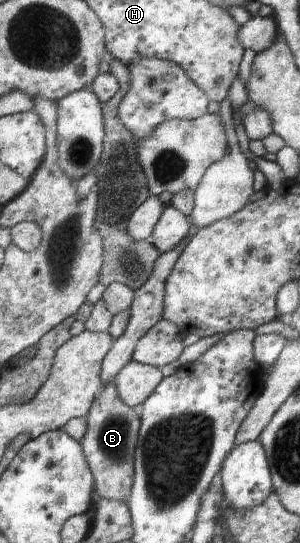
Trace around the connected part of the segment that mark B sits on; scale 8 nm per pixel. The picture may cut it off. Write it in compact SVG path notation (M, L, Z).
M114 379L101 385L100 394L94 399L93 407L87 414L86 433L81 441L97 482L98 498L124 502L130 497L136 475L136 449L140 424L134 409L121 399Z

